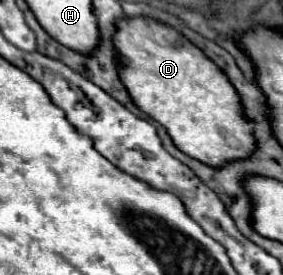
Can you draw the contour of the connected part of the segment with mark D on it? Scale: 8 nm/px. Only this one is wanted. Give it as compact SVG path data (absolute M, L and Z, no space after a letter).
M123 19L117 25L115 47L121 53L121 79L129 89L131 99L141 111L167 129L179 151L211 165L213 169L227 165L227 161L251 157L251 149L255 149L255 133L251 133L251 121L243 117L237 89L227 79L225 71L205 57L205 53L189 43L179 31L151 19Z

